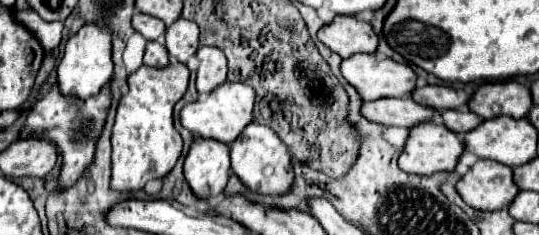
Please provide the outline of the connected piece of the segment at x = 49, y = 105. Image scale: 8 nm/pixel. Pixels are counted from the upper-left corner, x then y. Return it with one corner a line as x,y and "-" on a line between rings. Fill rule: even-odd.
109,83
105,85
105,89
99,95
95,95
87,101
63,97
63,95
59,95
57,87
53,87
53,91
47,93
43,99
39,99
35,103
35,107
31,109
31,113
27,115
21,137
37,135
37,137
43,137
43,139
55,143
63,151
63,169
57,179
58,189
65,189
67,185
73,185
77,181
79,173
91,163
91,153
95,151
95,137
99,137
99,133
103,129
103,121
105,121
109,103
111,103

